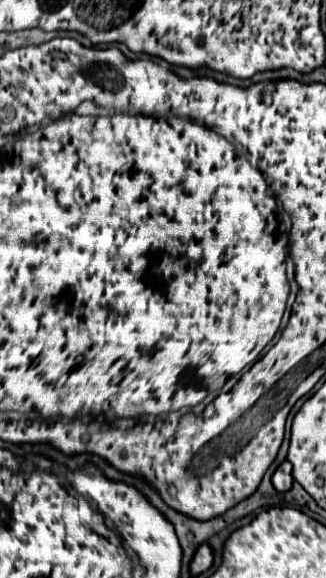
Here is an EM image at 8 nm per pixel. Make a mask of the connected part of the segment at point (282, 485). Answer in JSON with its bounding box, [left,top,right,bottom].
[273,461,293,493]

